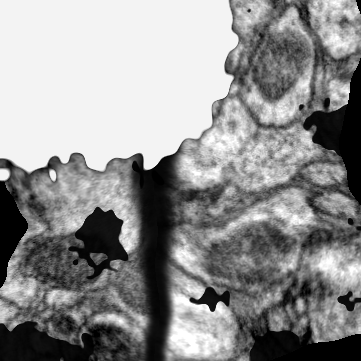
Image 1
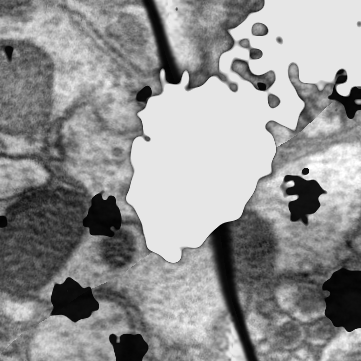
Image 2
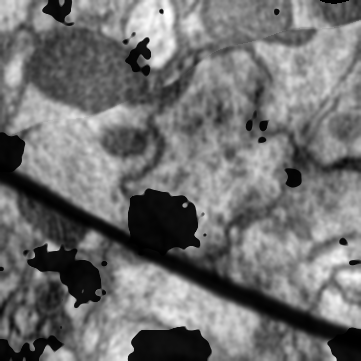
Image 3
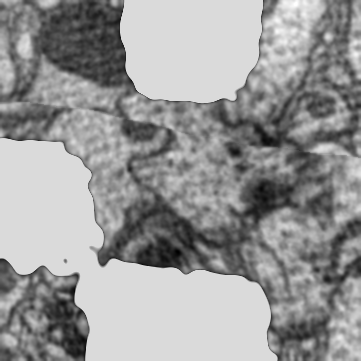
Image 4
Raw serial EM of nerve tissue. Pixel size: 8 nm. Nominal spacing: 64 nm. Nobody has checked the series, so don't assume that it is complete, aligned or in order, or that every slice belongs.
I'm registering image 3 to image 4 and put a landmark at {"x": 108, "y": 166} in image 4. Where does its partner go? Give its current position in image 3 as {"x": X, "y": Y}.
{"x": 98, "y": 186}

